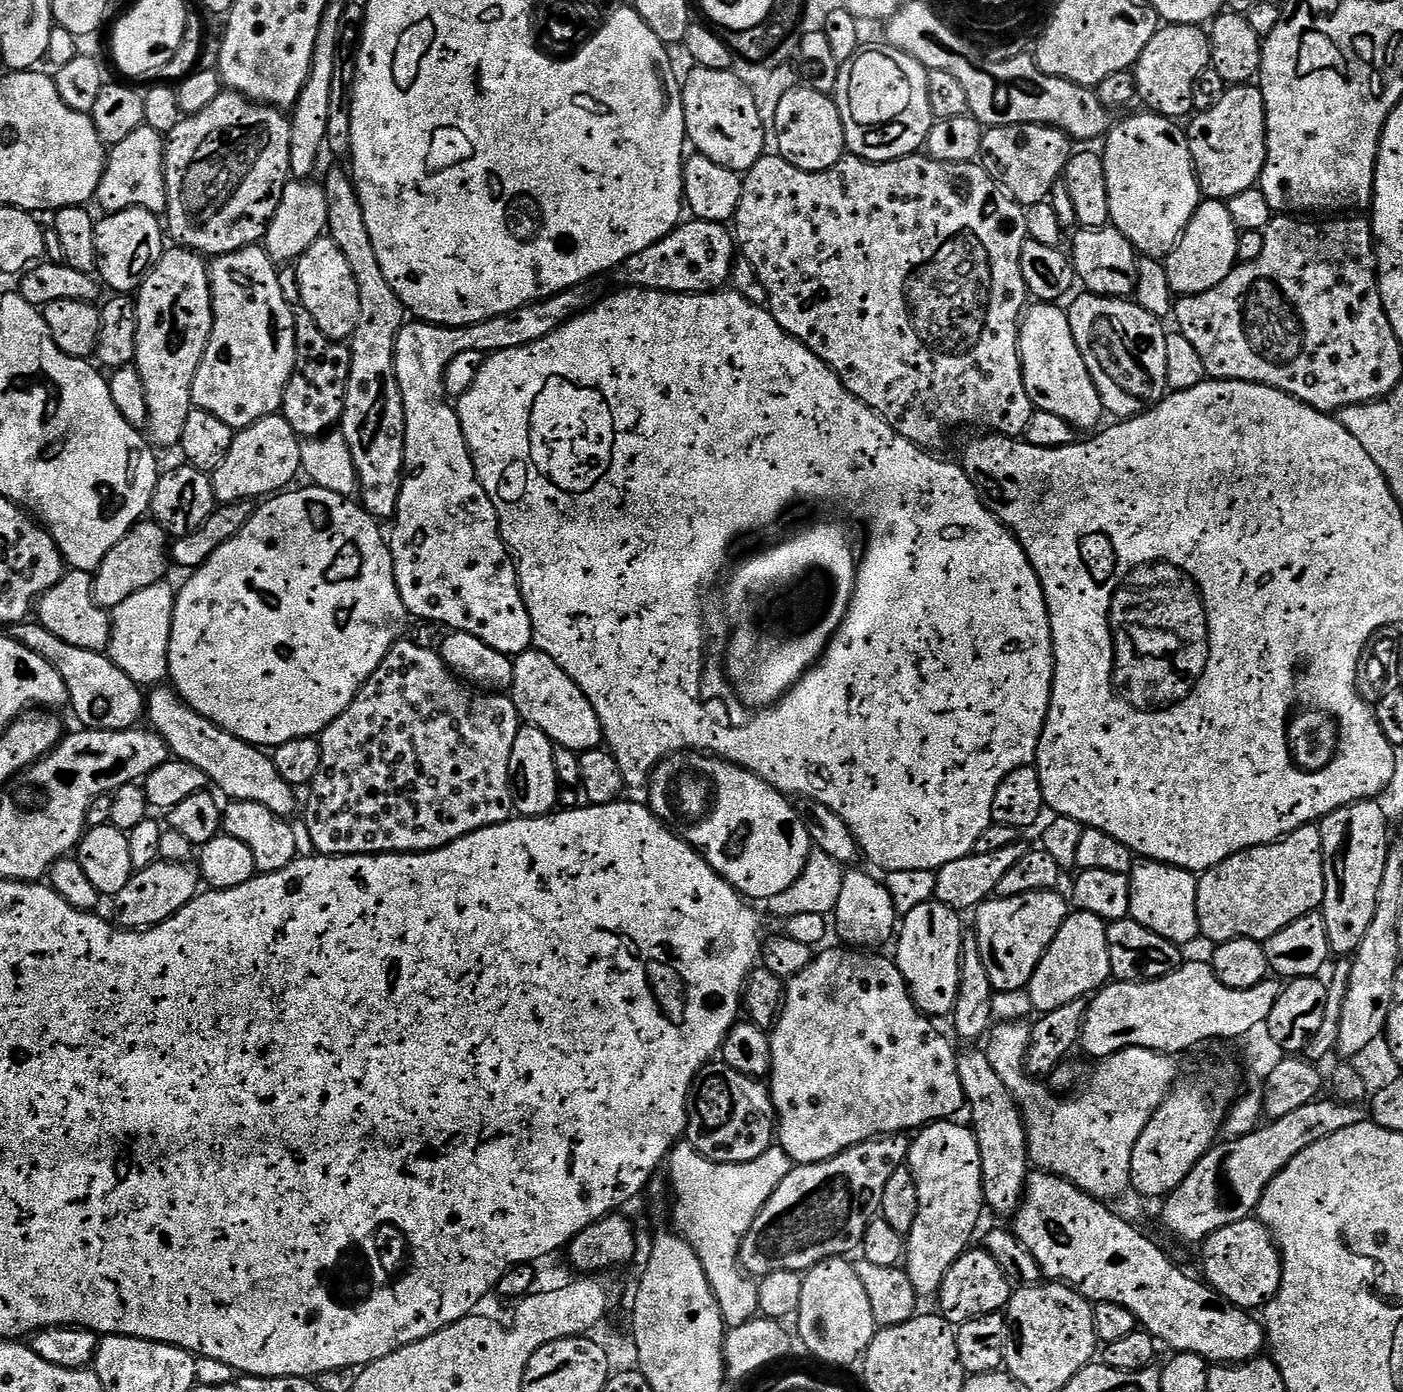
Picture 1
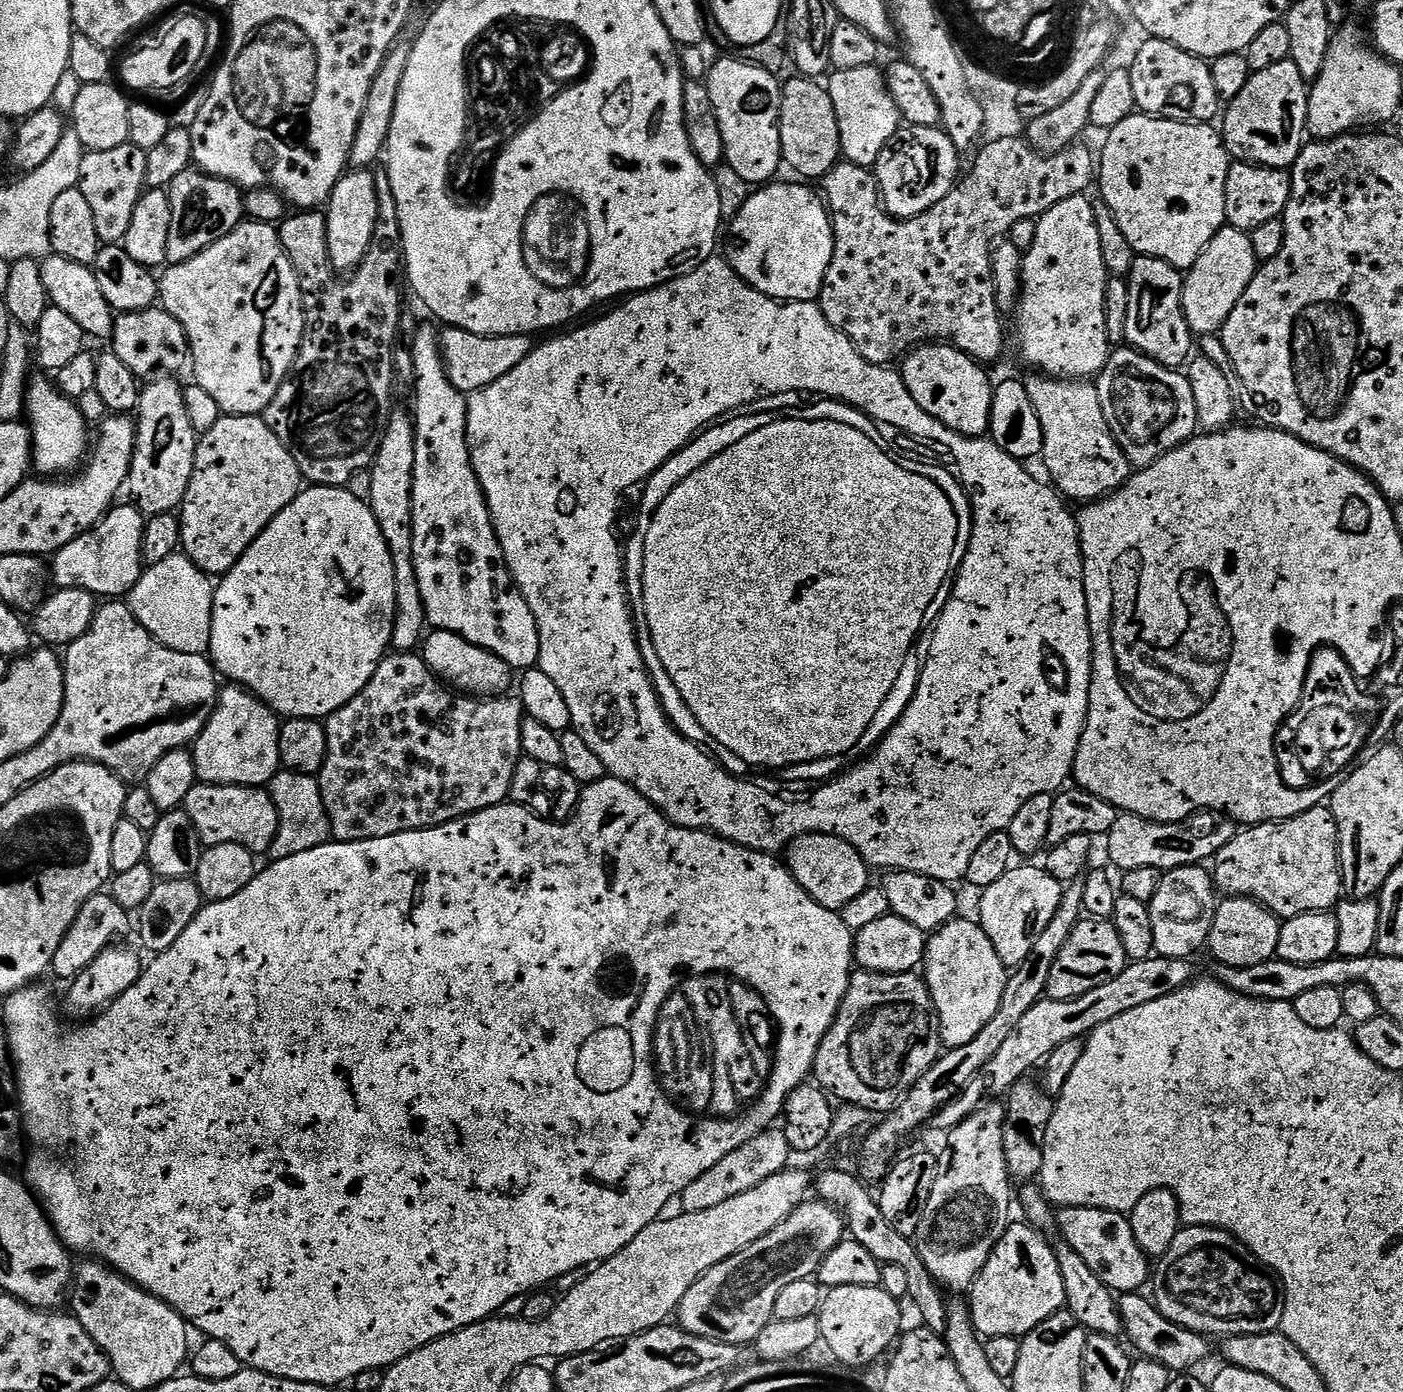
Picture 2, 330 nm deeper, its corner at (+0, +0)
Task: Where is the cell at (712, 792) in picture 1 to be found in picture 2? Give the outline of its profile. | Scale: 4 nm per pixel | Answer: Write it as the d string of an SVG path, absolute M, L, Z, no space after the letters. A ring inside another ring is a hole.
M807 832L787 845L787 852L786 863L798 886L802 886L802 890L806 890L806 894L810 894L814 902L826 906L826 910L839 912L846 906L846 902L850 902L858 894L862 894L862 890L870 887L870 865L854 846L850 846L850 842L842 838L821 832Z

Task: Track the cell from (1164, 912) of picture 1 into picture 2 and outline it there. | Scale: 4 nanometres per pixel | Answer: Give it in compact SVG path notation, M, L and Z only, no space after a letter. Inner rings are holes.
M1191 864L1163 873L1152 903L1148 905L1150 922L1154 922L1155 955L1171 960L1195 957L1195 952L1208 943L1217 903L1218 892L1207 867Z

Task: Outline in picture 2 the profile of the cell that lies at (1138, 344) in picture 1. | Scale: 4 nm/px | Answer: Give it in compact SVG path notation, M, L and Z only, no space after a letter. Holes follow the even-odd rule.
M1120 346L1109 355L1094 383L1098 390L1098 402L1102 402L1102 414L1106 414L1106 422L1133 469L1150 467L1155 460L1197 435L1194 390L1190 390L1190 382L1183 371L1162 366L1131 346Z

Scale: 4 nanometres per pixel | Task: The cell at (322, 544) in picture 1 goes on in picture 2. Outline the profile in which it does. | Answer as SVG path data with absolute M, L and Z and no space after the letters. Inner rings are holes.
M308 486L299 496L286 506L270 521L254 538L254 542L238 558L238 562L230 571L219 577L214 588L214 610L212 611L212 633L208 652L210 659L219 675L225 676L225 681L238 684L253 692L258 699L270 706L273 712L281 718L297 720L323 721L333 716L339 708L346 706L350 698L354 698L370 682L374 670L378 670L380 661L384 659L392 643L392 627L396 617L396 587L394 586L394 562L390 558L390 550L386 546L386 538L382 538L382 530L372 513L372 507L366 501L359 501L347 490L347 487L326 488L323 486Z

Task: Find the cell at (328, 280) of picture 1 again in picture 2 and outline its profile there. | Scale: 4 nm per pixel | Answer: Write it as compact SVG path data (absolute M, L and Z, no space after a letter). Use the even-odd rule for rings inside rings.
M348 170L341 176L330 194L326 205L328 217L324 220L324 236L328 239L328 260L340 272L351 274L366 258L366 250L370 250L370 242L374 238L374 230L378 222L378 190L374 190L374 175L368 170Z

